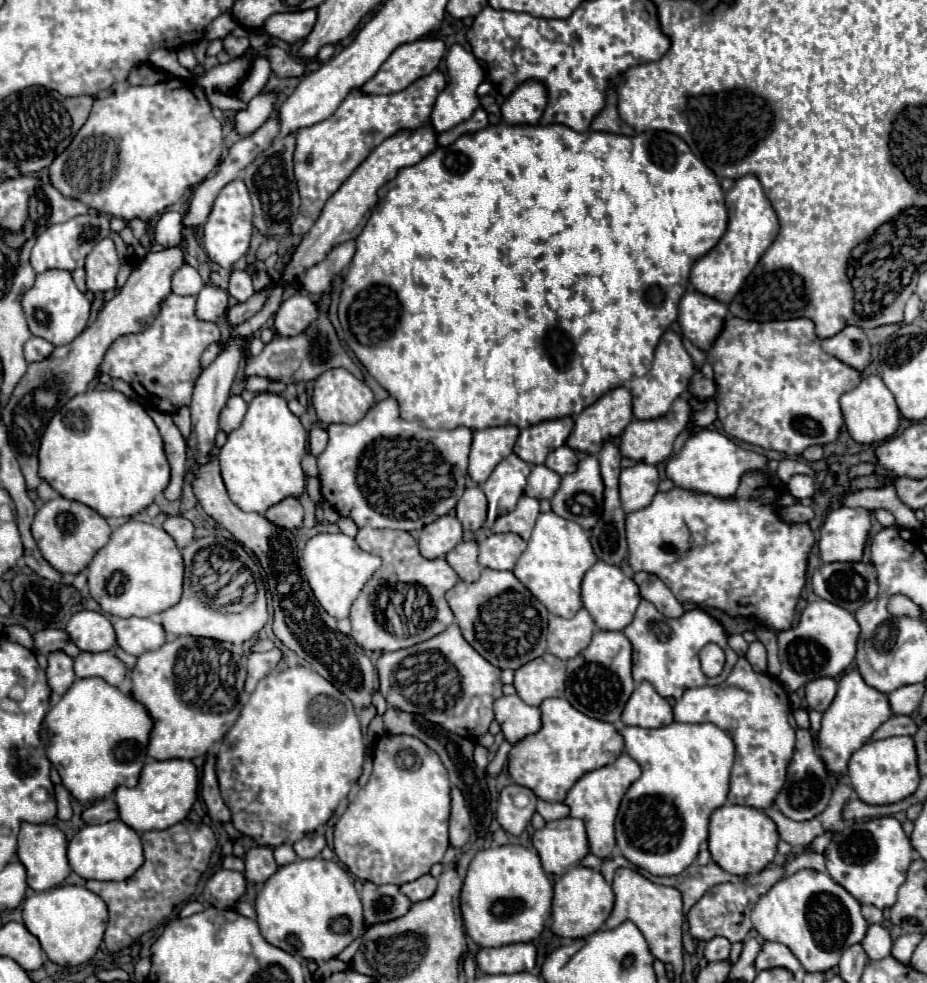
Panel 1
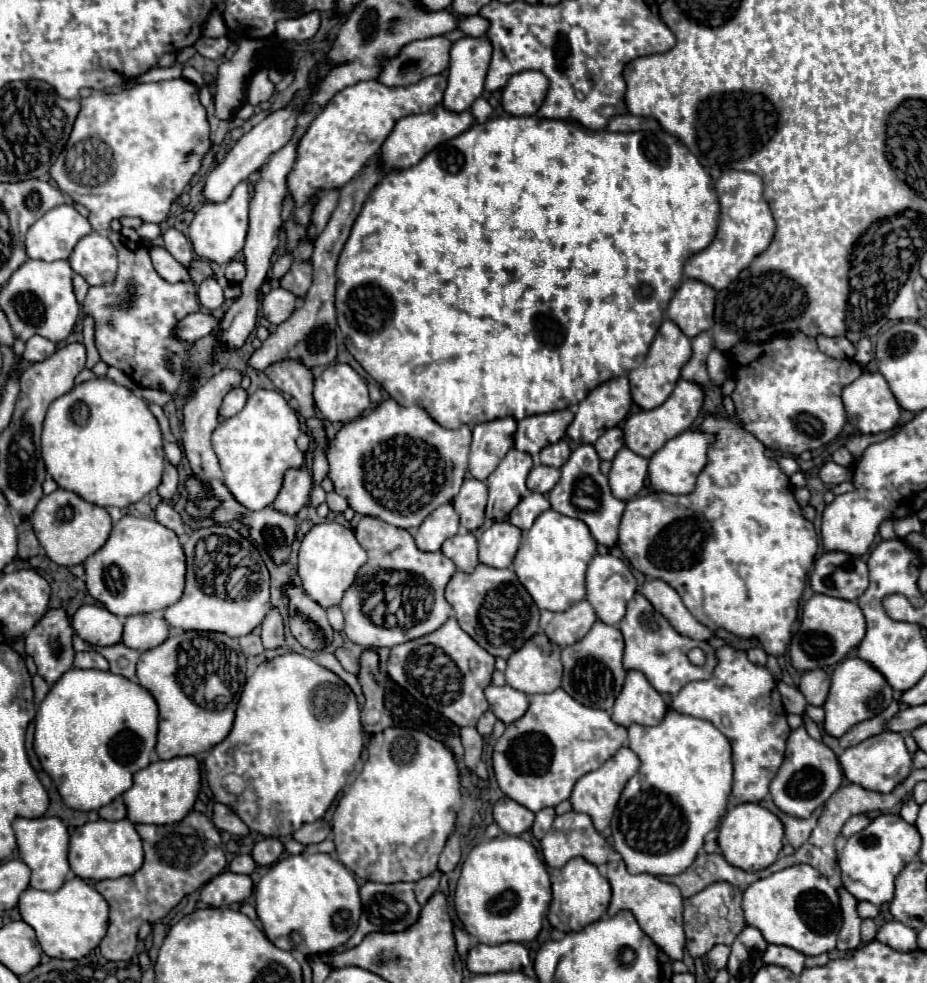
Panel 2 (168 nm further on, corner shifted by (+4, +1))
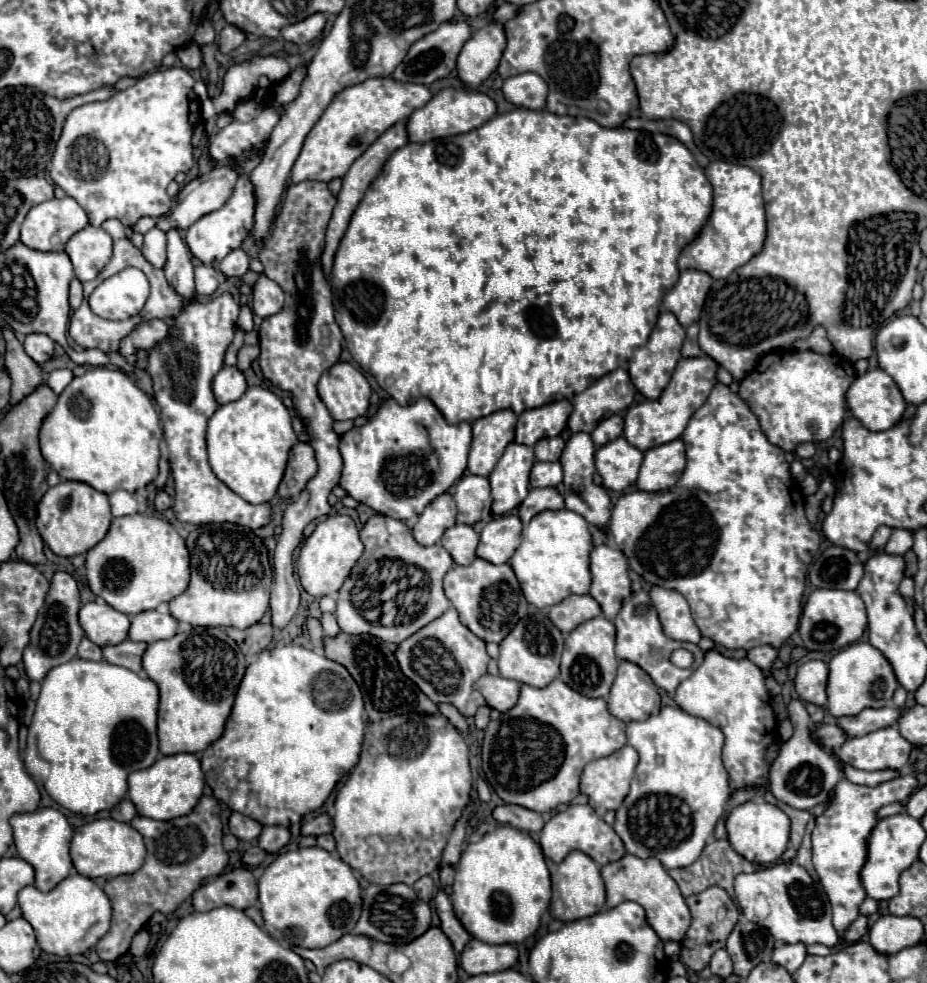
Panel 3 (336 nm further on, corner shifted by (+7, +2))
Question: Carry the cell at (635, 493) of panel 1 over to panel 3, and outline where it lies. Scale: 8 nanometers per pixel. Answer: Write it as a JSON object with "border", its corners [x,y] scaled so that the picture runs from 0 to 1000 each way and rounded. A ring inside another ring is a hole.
{"border":[[[667,445],[658,449],[658,453],[649,453],[649,457],[643,457],[641,469],[652,495],[660,499],[673,499],[688,485],[693,459],[684,457],[684,453],[680,453],[673,445]]]}

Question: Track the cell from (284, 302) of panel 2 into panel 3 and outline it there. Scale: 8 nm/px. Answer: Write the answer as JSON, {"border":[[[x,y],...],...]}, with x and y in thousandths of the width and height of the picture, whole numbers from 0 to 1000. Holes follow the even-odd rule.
{"border":[[[280,280],[272,292],[272,316],[278,322],[298,320],[306,310],[306,298],[300,288]]]}

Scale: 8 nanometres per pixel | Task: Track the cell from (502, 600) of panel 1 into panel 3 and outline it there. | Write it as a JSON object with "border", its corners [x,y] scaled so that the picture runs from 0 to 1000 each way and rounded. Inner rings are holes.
{"border":[[[513,567],[503,577],[492,575],[479,587],[479,601],[485,613],[492,617],[498,636],[503,636],[524,654],[539,654],[552,642],[552,638],[570,624],[570,611],[565,609],[561,593],[548,573],[529,575],[529,571],[520,571],[518,567]]]}

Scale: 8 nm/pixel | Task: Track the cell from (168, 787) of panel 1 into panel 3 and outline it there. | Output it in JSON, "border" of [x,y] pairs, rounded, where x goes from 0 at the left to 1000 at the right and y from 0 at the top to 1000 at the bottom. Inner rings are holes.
{"border":[[[192,766],[173,770],[162,782],[151,782],[140,786],[138,790],[138,809],[147,819],[149,827],[162,833],[190,833],[209,823],[218,805],[220,805],[220,786],[216,782],[216,774],[207,766]]]}

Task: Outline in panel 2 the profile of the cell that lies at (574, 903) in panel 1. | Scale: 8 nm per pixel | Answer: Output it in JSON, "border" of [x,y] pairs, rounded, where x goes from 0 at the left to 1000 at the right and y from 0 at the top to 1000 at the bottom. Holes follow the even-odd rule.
{"border":[[[618,873],[607,883],[591,883],[591,886],[595,898],[592,938],[597,944],[605,948],[622,948],[653,932],[659,916],[659,901],[657,901],[657,895],[646,889],[642,879],[629,873]]]}

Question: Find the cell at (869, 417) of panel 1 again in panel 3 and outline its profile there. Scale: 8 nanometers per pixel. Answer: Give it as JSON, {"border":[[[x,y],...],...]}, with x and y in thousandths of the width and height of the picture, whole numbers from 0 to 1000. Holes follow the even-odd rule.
{"border":[[[951,375],[934,377],[932,381],[923,384],[923,388],[917,392],[917,396],[913,400],[913,406],[915,406],[917,420],[923,426],[928,426],[928,430],[939,438],[956,438],[960,434],[964,434],[973,426],[975,416],[977,416],[977,408],[973,404],[969,392]]]}

